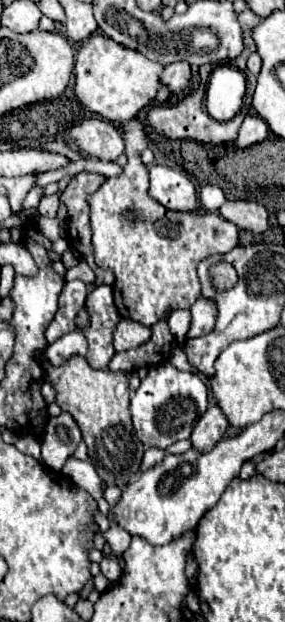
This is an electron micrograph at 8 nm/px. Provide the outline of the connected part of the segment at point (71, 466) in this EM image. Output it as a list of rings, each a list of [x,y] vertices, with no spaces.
[[[71,456],[65,466],[63,466],[63,472],[61,472],[65,478],[69,478],[73,484],[77,484],[79,488],[83,488],[85,492],[89,492],[97,504],[99,504],[99,510],[113,522],[113,516],[111,516],[111,508],[109,504],[105,502],[103,498],[103,490],[101,490],[101,480],[93,468],[91,462],[83,462],[83,460],[77,460],[75,456]]]

